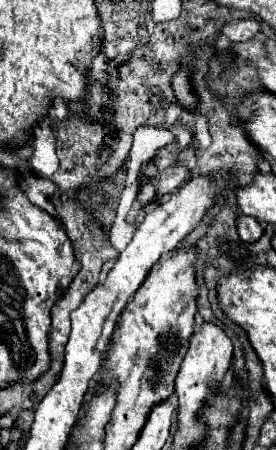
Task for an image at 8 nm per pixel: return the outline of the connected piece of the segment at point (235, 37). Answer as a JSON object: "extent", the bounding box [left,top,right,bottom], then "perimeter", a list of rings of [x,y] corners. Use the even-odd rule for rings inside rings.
{"extent":[221,20,259,42],"perimeter":[[[233,20],[227,22],[221,32],[231,40],[231,42],[243,42],[243,40],[251,40],[255,38],[255,34],[259,32],[259,22],[257,20]]]}

